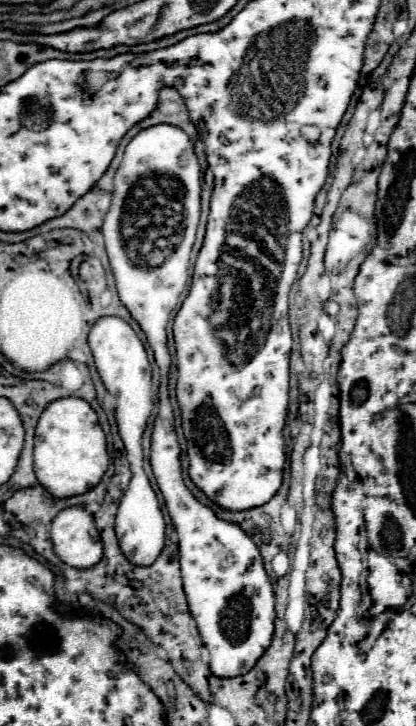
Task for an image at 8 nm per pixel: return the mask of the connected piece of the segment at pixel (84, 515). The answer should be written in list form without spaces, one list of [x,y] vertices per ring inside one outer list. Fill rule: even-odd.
[[[84,506],[64,508],[52,520],[54,550],[72,568],[90,568],[102,558],[102,540],[94,516]]]

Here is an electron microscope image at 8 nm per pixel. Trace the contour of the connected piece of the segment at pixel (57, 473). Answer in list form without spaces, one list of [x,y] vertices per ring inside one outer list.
[[[76,396],[50,402],[36,426],[34,436],[34,472],[40,484],[56,498],[68,498],[88,492],[100,482],[108,468],[106,436],[94,408]]]

